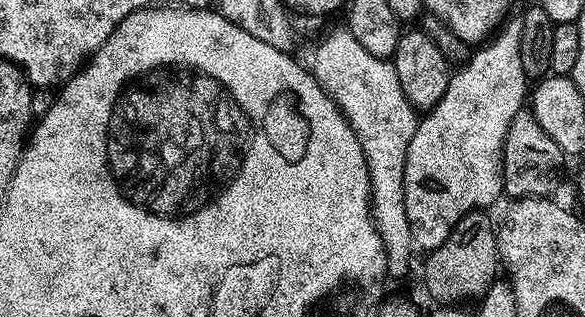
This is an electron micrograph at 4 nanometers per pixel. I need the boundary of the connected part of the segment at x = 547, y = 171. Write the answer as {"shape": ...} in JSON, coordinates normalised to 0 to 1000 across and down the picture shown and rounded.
{"shape":[[[896,341],[877,366],[870,416],[863,416],[860,457],[860,596],[868,628],[925,625],[940,615],[942,596],[956,574],[954,524],[966,508],[959,467],[932,420],[932,404],[918,391],[915,363]]]}

